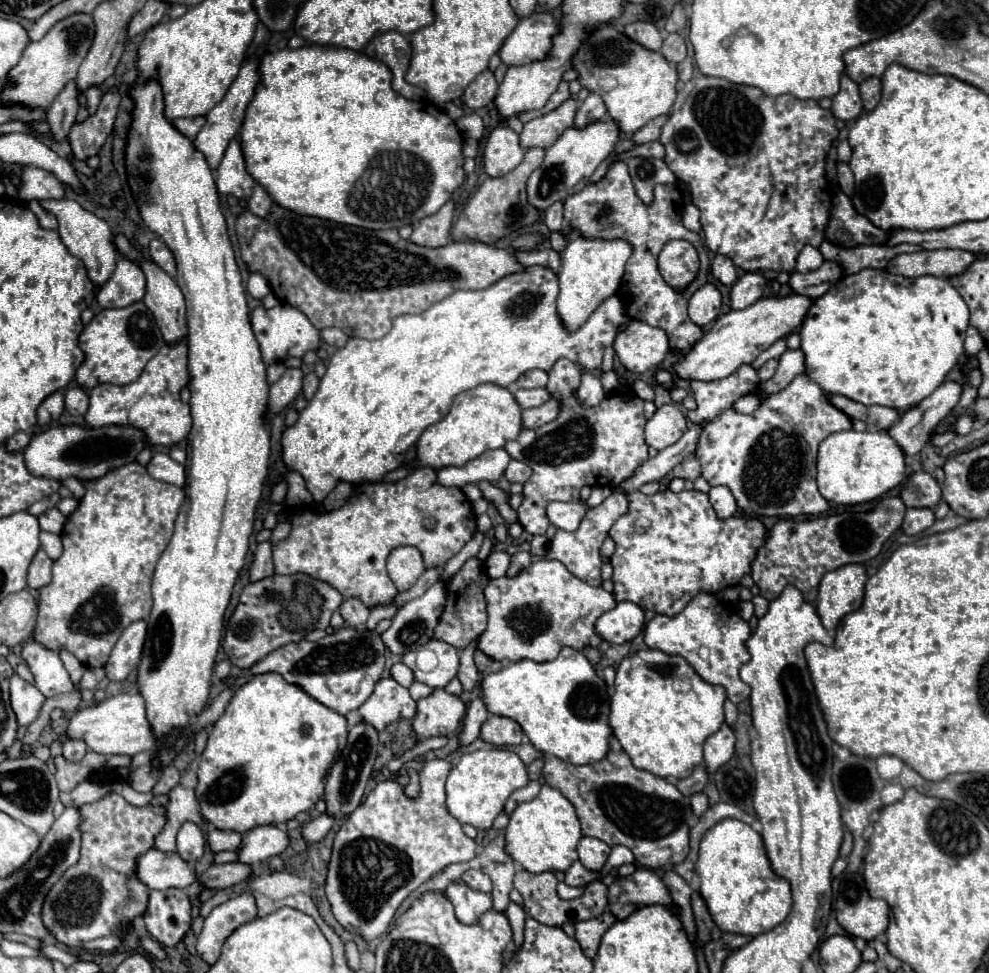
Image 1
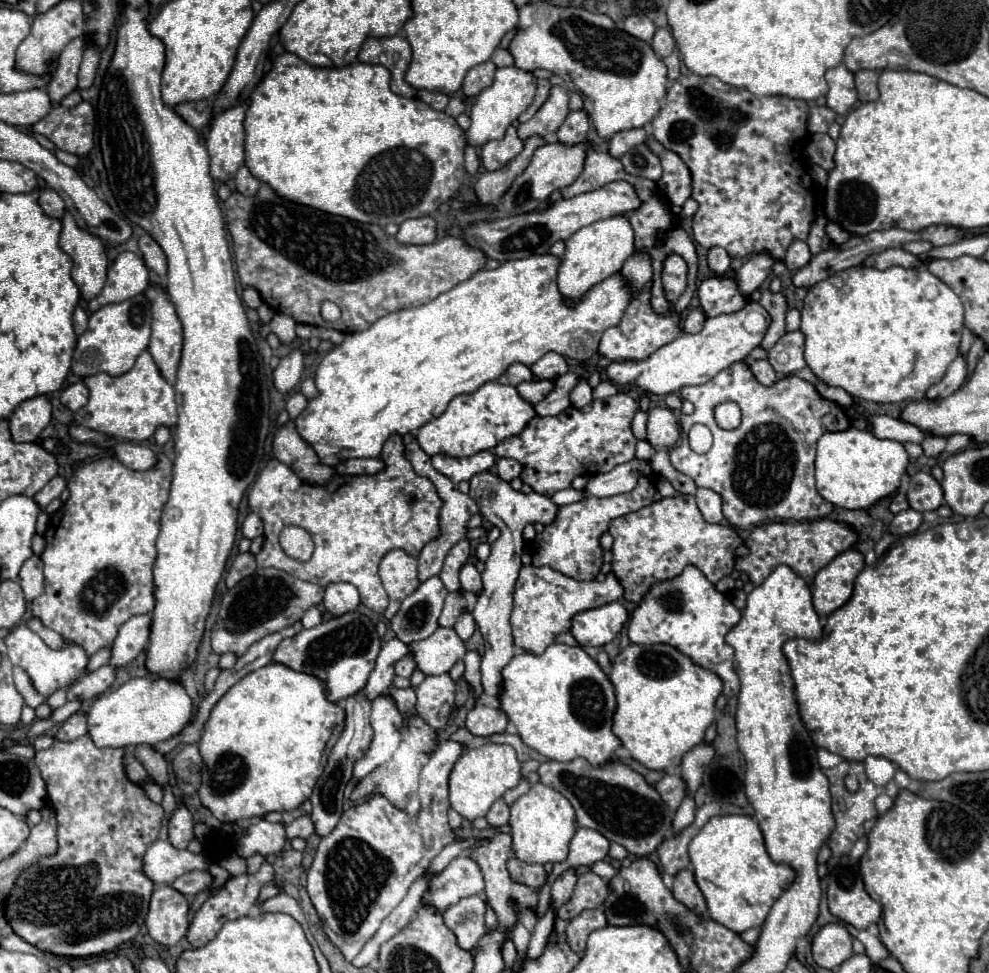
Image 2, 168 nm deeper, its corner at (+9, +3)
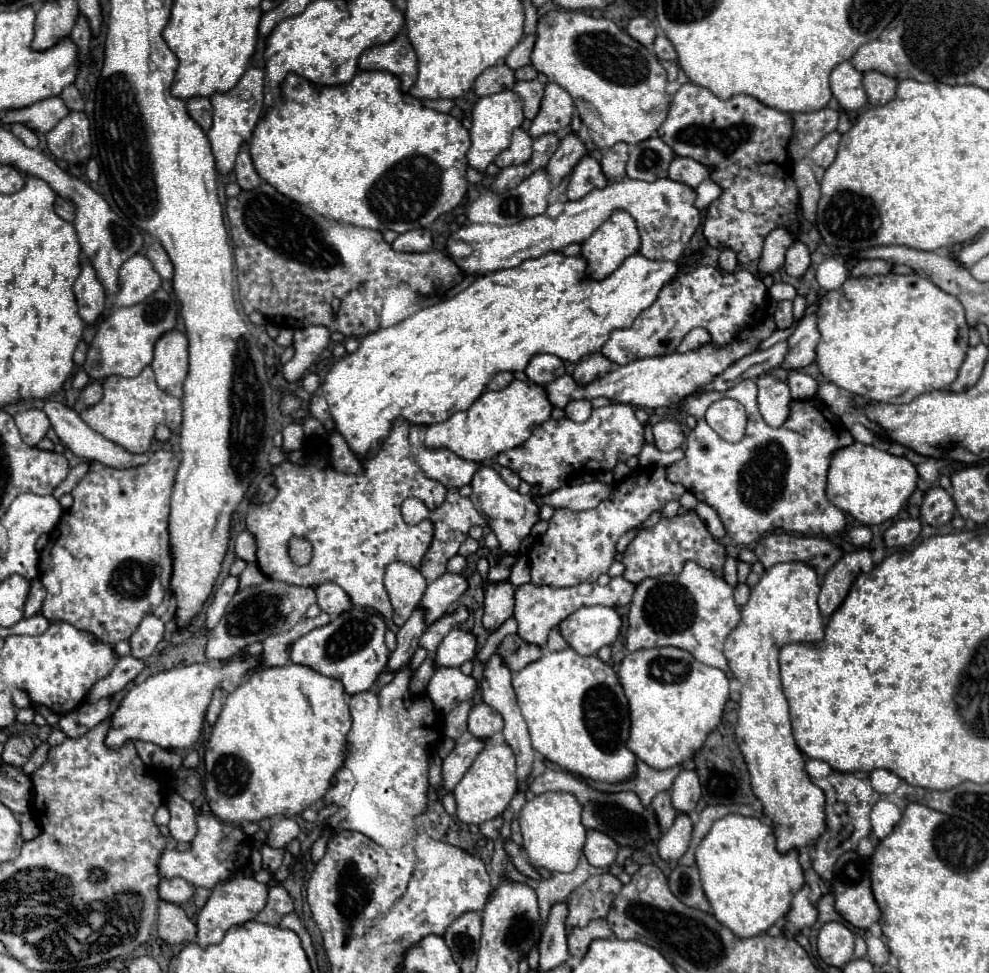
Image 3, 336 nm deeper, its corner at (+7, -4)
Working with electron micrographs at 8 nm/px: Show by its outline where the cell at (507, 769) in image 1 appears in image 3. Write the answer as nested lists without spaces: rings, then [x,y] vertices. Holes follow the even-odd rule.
[[[488,745],[480,751],[472,767],[466,771],[462,781],[454,789],[456,799],[456,817],[462,823],[484,823],[508,807],[510,799],[518,791],[518,777],[516,777],[516,759],[508,745]]]

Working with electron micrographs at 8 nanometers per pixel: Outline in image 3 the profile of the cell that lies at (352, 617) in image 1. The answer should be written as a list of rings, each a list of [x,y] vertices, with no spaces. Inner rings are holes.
[[[322,583],[316,587],[316,597],[318,597],[318,605],[324,613],[328,613],[330,617],[338,617],[342,613],[346,613],[346,609],[352,607],[350,597],[346,595],[346,591],[334,583]]]

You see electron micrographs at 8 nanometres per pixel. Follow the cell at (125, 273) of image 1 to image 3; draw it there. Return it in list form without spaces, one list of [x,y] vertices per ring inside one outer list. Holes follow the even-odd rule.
[[[138,253],[138,255],[130,257],[120,267],[120,281],[118,281],[120,291],[116,293],[114,305],[130,307],[130,305],[144,301],[160,287],[160,281],[162,281],[160,275],[154,271],[152,263],[144,255]]]

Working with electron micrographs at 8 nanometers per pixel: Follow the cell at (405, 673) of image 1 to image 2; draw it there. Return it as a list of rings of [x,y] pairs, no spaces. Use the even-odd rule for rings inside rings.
[[[406,654],[400,662],[396,662],[396,674],[398,676],[406,676],[410,678],[410,674],[416,670],[416,662],[412,658],[412,654]]]

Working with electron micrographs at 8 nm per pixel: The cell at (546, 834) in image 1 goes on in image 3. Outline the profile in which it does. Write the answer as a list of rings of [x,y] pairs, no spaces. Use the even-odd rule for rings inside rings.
[[[542,793],[526,801],[518,815],[518,823],[524,837],[522,849],[534,867],[562,873],[568,873],[576,867],[582,855],[582,845],[586,841],[586,829],[580,823],[580,813],[582,807],[570,793]]]

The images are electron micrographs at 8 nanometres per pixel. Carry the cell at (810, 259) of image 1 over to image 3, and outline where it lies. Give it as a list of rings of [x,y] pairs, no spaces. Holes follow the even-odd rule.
[[[794,241],[794,245],[786,253],[784,269],[792,277],[804,275],[804,271],[810,267],[810,251],[802,241]]]

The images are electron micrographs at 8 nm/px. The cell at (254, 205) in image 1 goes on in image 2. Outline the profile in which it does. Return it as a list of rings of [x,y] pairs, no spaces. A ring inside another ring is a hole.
[[[240,166],[240,170],[234,176],[234,182],[236,182],[236,190],[240,194],[248,194],[248,196],[256,194],[256,190],[260,188],[260,182],[250,174],[250,170],[246,166]]]

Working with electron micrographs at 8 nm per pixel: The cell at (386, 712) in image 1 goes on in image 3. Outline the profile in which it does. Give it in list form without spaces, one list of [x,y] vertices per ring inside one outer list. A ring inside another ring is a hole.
[[[416,609],[396,635],[396,649],[390,653],[388,665],[386,665],[390,669],[390,673],[396,673],[398,669],[402,669],[402,665],[408,665],[410,657],[418,649],[418,639],[422,637],[424,629],[426,629],[424,615],[420,609]]]

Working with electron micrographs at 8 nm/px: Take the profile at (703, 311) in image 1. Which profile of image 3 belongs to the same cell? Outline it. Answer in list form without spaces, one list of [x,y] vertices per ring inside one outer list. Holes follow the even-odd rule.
[[[702,327],[692,329],[692,331],[682,339],[678,351],[680,351],[680,353],[692,351],[692,349],[698,349],[700,345],[704,345],[704,343],[708,343],[708,341],[710,341],[710,333],[706,333],[706,329],[702,329]]]

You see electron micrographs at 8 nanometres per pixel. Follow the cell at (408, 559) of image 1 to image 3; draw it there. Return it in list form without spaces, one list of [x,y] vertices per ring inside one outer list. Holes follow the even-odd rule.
[[[390,563],[386,567],[384,585],[386,585],[386,591],[388,591],[390,601],[392,601],[392,607],[394,607],[392,621],[398,627],[402,627],[408,621],[410,613],[416,609],[420,597],[424,595],[428,581],[412,565],[406,565],[406,563]]]

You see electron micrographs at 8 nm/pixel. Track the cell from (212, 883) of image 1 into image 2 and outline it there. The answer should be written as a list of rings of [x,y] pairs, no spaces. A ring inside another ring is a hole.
[[[194,870],[194,872],[188,872],[180,878],[176,878],[170,886],[176,888],[178,892],[182,892],[184,896],[188,894],[198,894],[202,892],[204,888],[208,888],[212,884],[212,876],[210,872],[202,872],[202,870]]]

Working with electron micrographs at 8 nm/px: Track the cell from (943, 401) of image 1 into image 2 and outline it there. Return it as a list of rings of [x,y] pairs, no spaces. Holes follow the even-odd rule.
[[[958,356],[950,366],[948,366],[948,372],[946,372],[946,376],[938,382],[938,384],[934,384],[928,392],[926,392],[926,396],[928,398],[932,398],[932,400],[940,400],[940,398],[948,398],[950,394],[954,394],[964,382],[966,382],[966,376],[968,376],[968,366],[966,366],[966,356]]]

